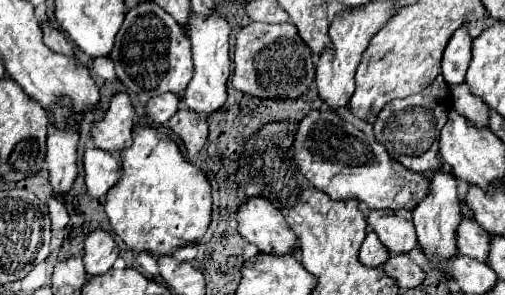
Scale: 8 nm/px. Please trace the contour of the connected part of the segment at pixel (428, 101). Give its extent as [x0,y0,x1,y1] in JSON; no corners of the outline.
[374,75,450,173]

